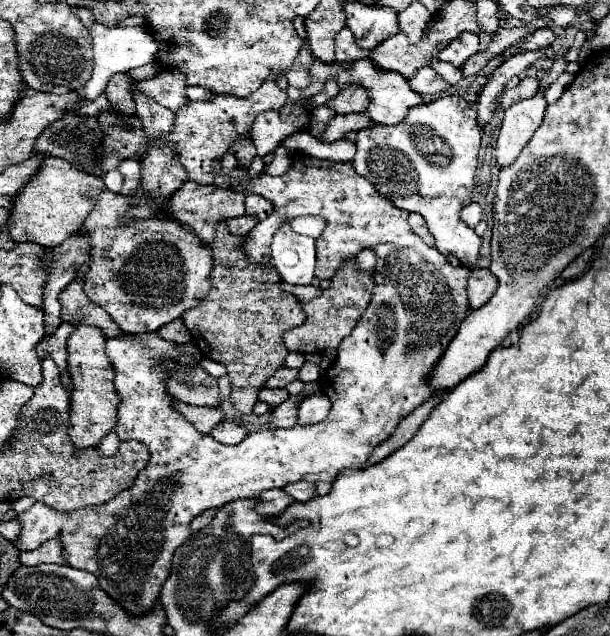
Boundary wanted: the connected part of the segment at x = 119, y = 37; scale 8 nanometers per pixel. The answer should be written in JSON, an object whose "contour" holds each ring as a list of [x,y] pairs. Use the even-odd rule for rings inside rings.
{"contour":[[[94,25],[90,29],[92,33],[92,43],[94,43],[94,71],[90,81],[80,89],[80,101],[76,101],[74,105],[70,105],[66,111],[72,113],[84,105],[88,105],[90,101],[94,101],[100,93],[104,93],[106,83],[110,81],[112,75],[116,73],[124,73],[128,69],[146,65],[146,63],[154,63],[156,61],[156,53],[158,53],[158,45],[156,41],[152,41],[152,33],[148,33],[148,29],[144,27],[120,27],[120,29],[110,29],[104,25]]]}

